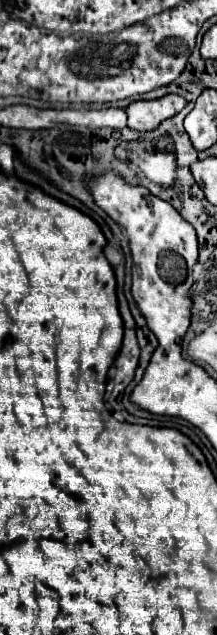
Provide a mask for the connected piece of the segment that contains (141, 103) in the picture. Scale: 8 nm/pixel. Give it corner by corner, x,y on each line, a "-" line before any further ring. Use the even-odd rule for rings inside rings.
168,94
158,100
136,100
126,108
128,128
146,132
154,130
160,122
172,118
186,106
186,100
178,94

